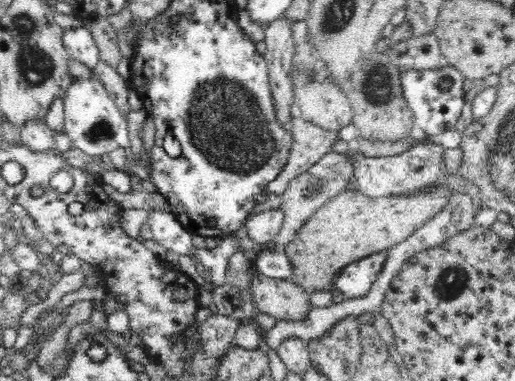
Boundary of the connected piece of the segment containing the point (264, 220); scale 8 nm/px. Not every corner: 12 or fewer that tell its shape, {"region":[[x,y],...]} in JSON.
{"region":[[273,209],[251,216],[245,223],[255,248],[276,238],[283,213]]}

